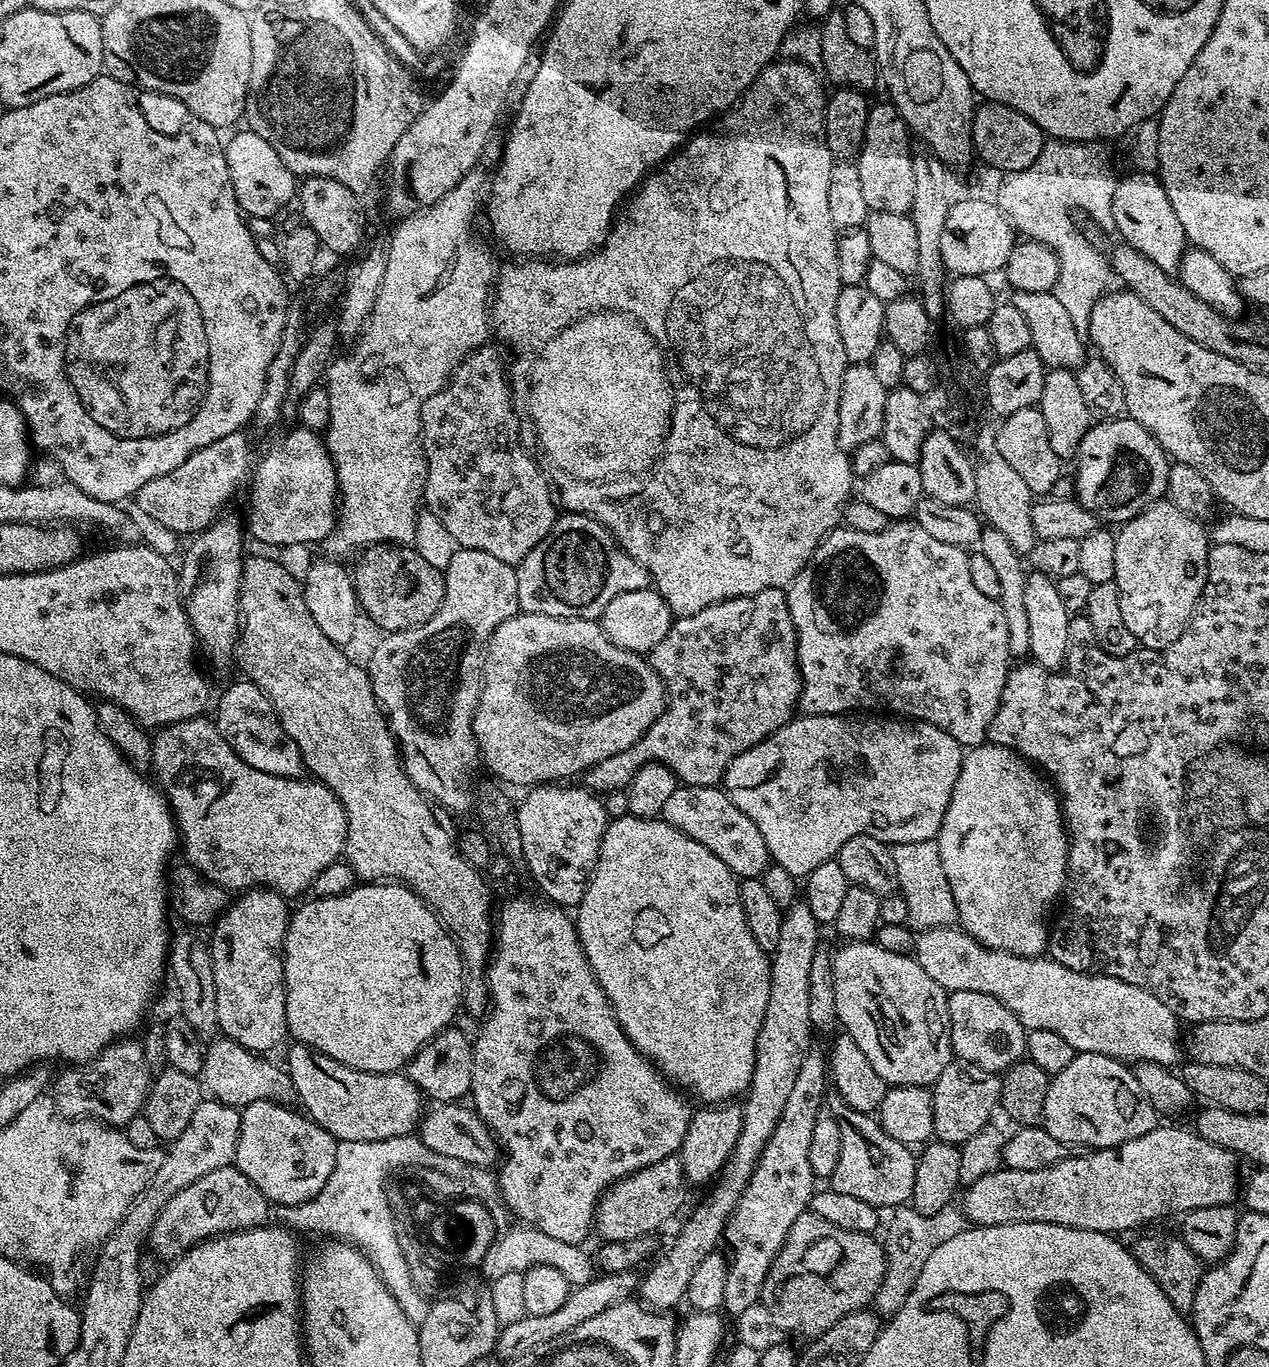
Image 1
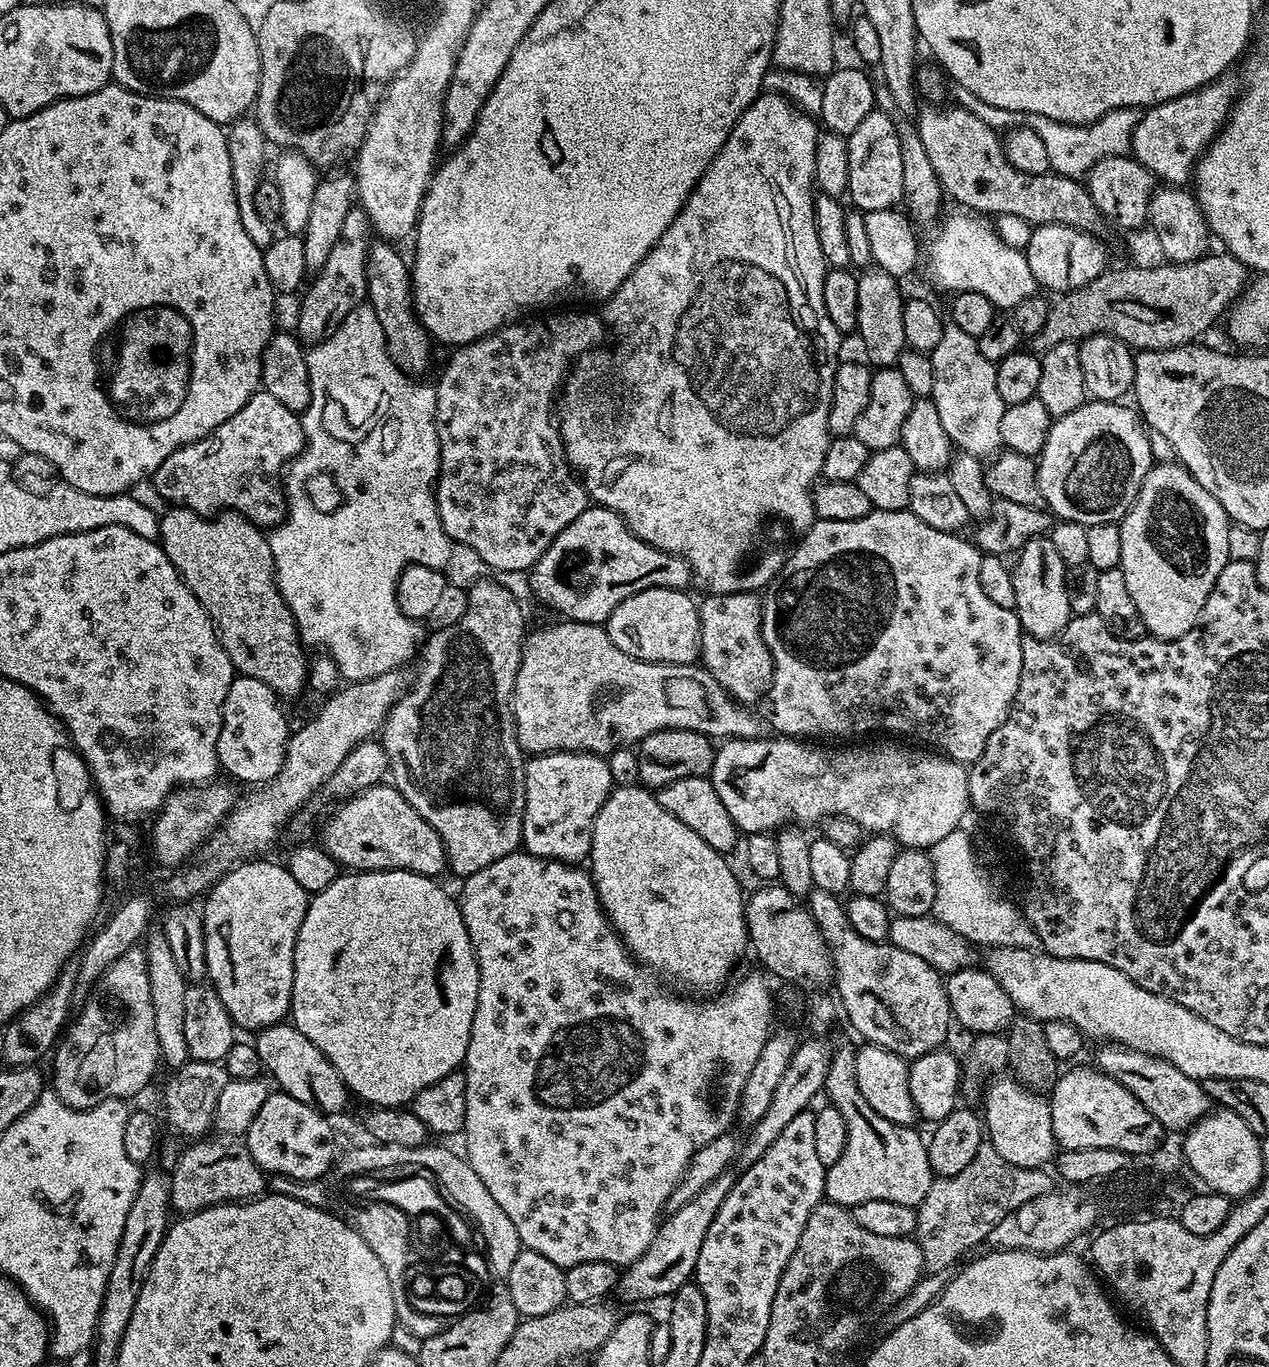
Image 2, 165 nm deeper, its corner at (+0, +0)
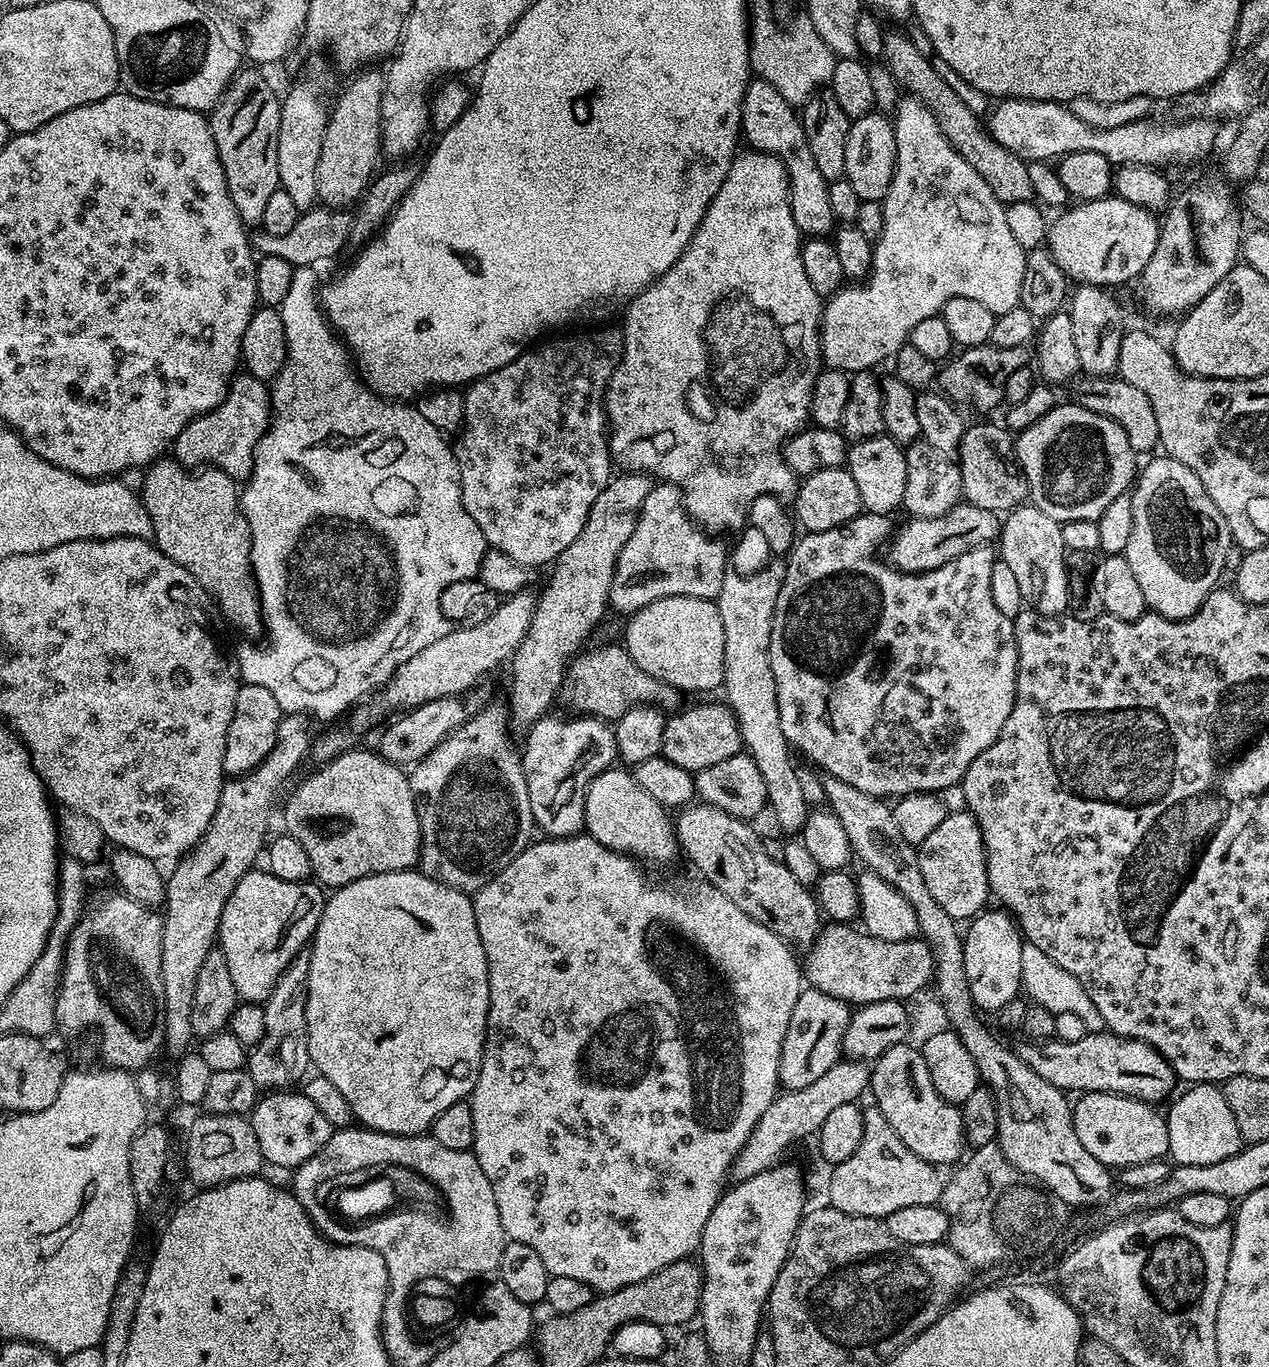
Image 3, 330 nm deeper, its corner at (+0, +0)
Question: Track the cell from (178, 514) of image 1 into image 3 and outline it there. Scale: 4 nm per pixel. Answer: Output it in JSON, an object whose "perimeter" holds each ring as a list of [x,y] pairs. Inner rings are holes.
{"perimeter":[[[240,374],[228,385],[228,393],[224,400],[212,412],[204,412],[196,416],[178,434],[178,438],[172,443],[171,451],[177,464],[196,470],[208,465],[213,468],[221,468],[233,481],[244,482],[252,475],[252,465],[256,462],[256,446],[260,443],[270,423],[270,388],[267,383],[247,374]]]}

